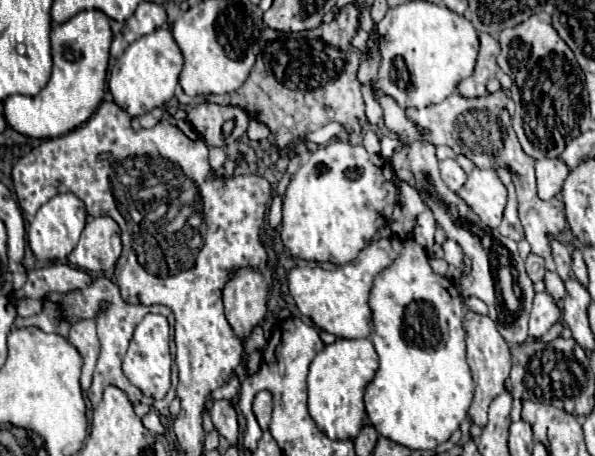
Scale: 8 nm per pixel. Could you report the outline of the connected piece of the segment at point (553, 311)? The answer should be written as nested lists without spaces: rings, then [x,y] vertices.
[[[546,291],[536,293],[530,311],[530,335],[536,339],[542,337],[558,321],[558,317],[560,317],[560,309],[552,301],[552,297]]]

